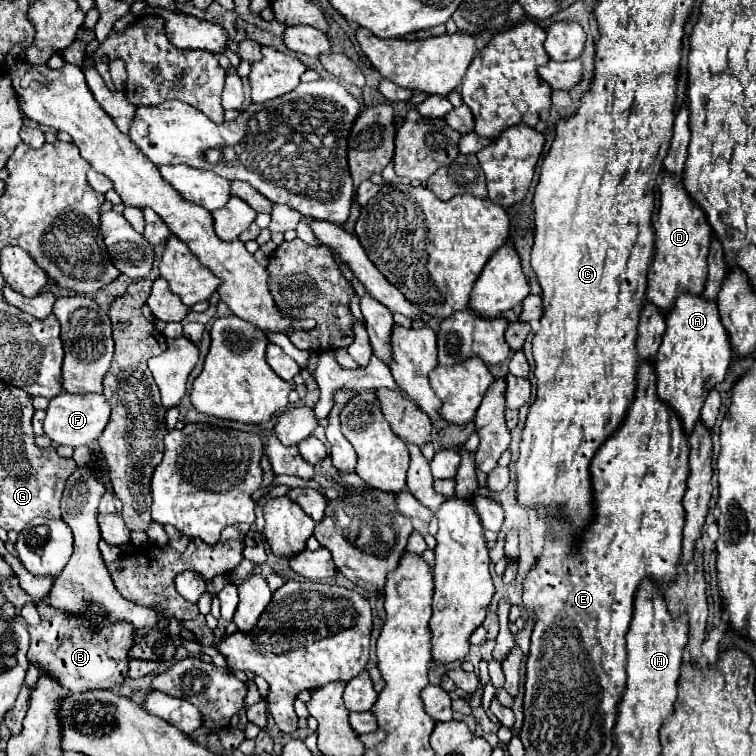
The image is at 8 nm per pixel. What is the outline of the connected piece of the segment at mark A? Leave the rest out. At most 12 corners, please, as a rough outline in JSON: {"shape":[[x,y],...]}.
{"shape":[[678,295],[654,365],[658,395],[692,433],[724,379],[716,301]]}

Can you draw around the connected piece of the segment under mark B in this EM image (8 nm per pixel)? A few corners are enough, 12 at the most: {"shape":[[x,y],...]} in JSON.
{"shape":[[38,603],[30,663],[72,693],[116,689],[130,623],[86,631]]}

